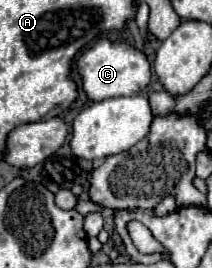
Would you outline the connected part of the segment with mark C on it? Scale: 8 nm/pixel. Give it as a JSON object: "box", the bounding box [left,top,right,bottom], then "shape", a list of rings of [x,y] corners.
{"box":[76,37,150,101],"shape":[[[108,37],[96,39],[76,57],[76,69],[82,79],[82,89],[90,101],[102,101],[120,95],[138,95],[150,83],[150,63],[142,51],[128,41],[110,41]]]}

